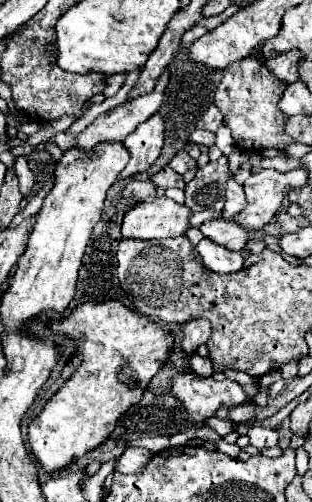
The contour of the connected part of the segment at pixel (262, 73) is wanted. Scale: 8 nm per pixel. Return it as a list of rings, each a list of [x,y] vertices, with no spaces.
[[[253,56],[231,64],[225,70],[219,88],[215,90],[215,106],[225,114],[225,124],[229,126],[237,148],[257,152],[263,148],[283,150],[287,144],[291,144],[291,138],[283,130],[287,114],[283,114],[277,106],[285,86],[287,84],[283,80],[277,80],[277,76],[273,76],[273,72],[269,72],[263,62]]]

